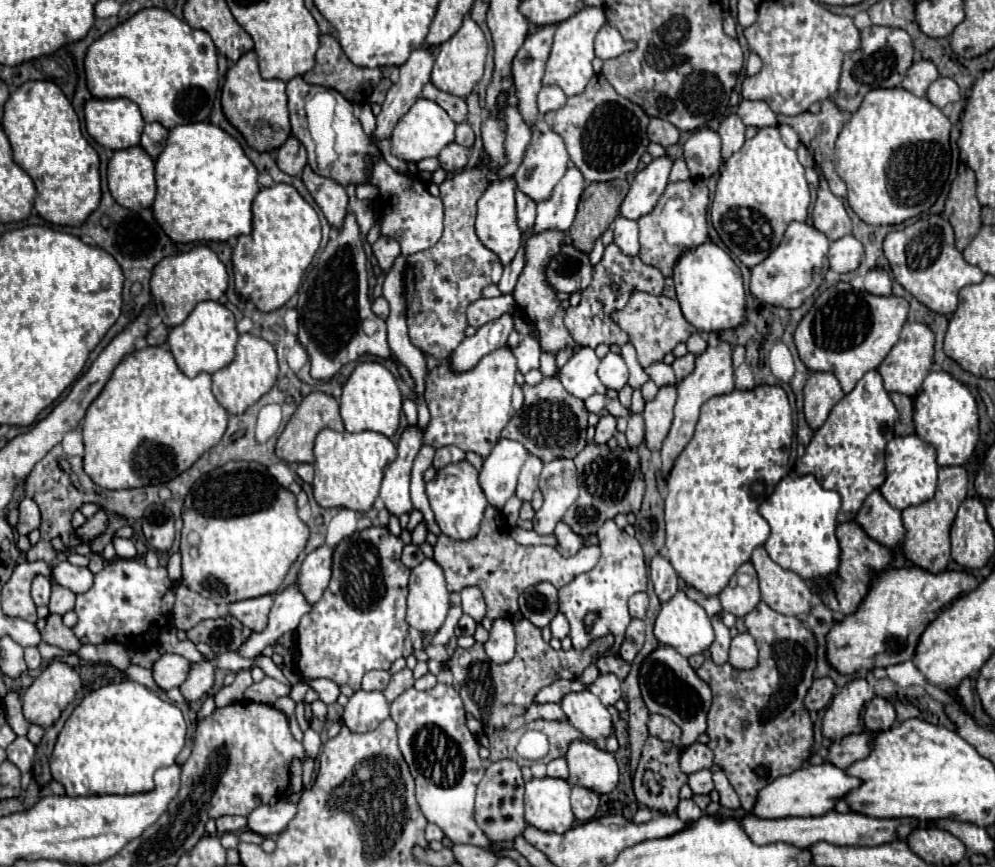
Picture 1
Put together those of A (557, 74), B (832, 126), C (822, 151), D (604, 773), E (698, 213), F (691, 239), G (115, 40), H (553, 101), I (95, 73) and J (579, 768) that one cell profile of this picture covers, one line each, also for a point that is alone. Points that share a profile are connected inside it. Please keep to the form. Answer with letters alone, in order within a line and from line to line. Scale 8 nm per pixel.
A
B C
D J
E F
G I
H

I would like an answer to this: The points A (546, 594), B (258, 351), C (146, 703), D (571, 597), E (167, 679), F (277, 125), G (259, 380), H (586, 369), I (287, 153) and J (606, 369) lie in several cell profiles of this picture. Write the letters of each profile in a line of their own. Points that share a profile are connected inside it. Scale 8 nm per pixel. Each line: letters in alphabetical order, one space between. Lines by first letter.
A
B G
C
D
E
F
H
I
J

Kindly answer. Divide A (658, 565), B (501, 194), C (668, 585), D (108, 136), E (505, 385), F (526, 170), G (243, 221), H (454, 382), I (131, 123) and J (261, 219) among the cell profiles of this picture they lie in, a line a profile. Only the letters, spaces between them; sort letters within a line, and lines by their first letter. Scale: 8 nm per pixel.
A C
B
D I
E H
F
G
J

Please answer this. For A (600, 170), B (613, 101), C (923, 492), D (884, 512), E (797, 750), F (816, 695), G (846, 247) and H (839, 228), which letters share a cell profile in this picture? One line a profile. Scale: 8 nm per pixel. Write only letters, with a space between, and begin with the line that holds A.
A B
C
D
E
F
G
H

